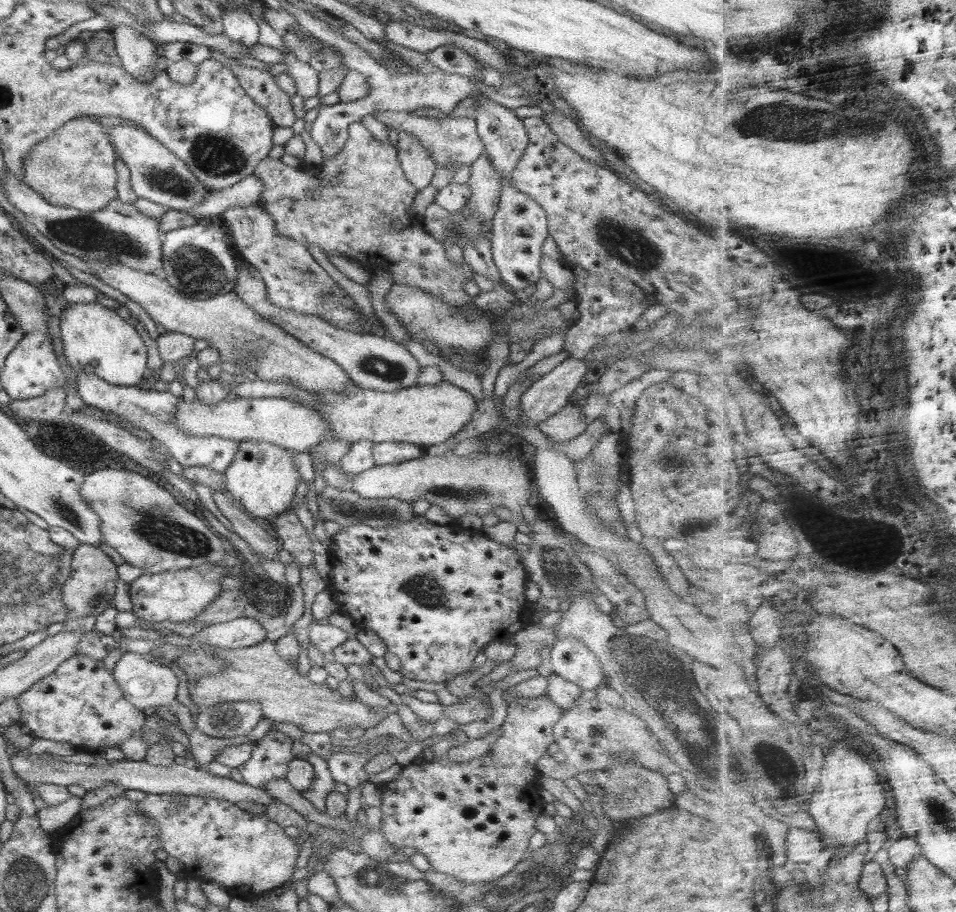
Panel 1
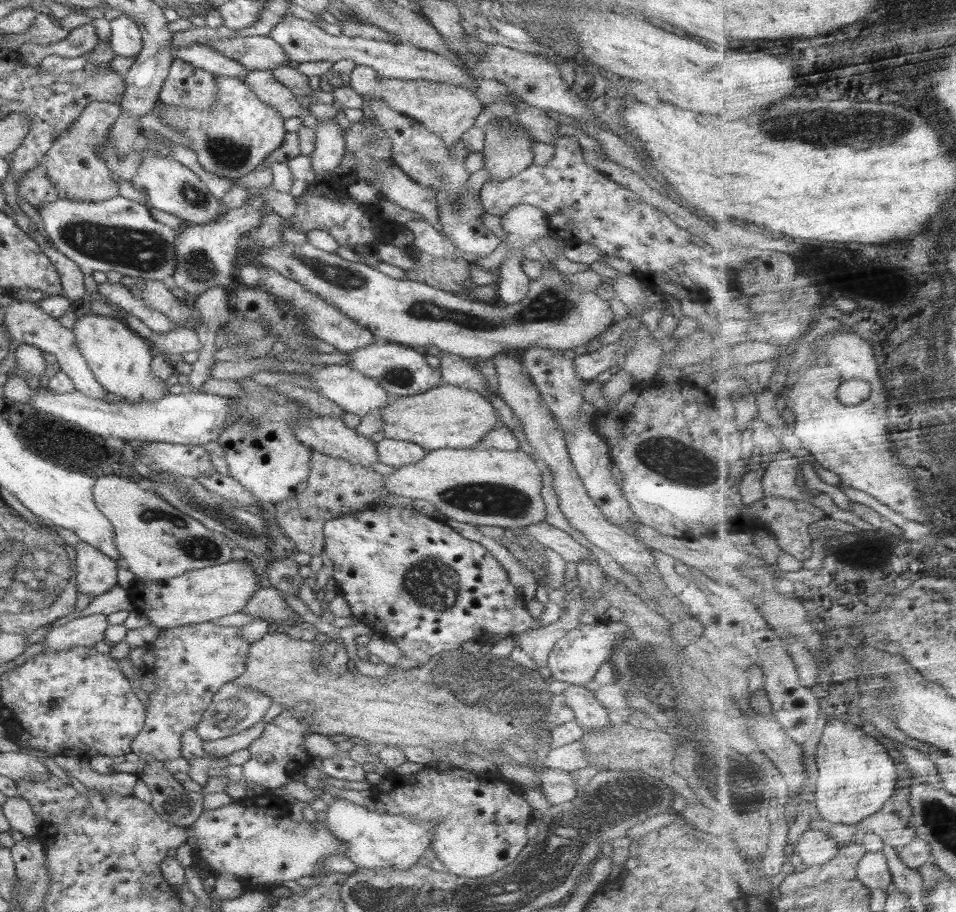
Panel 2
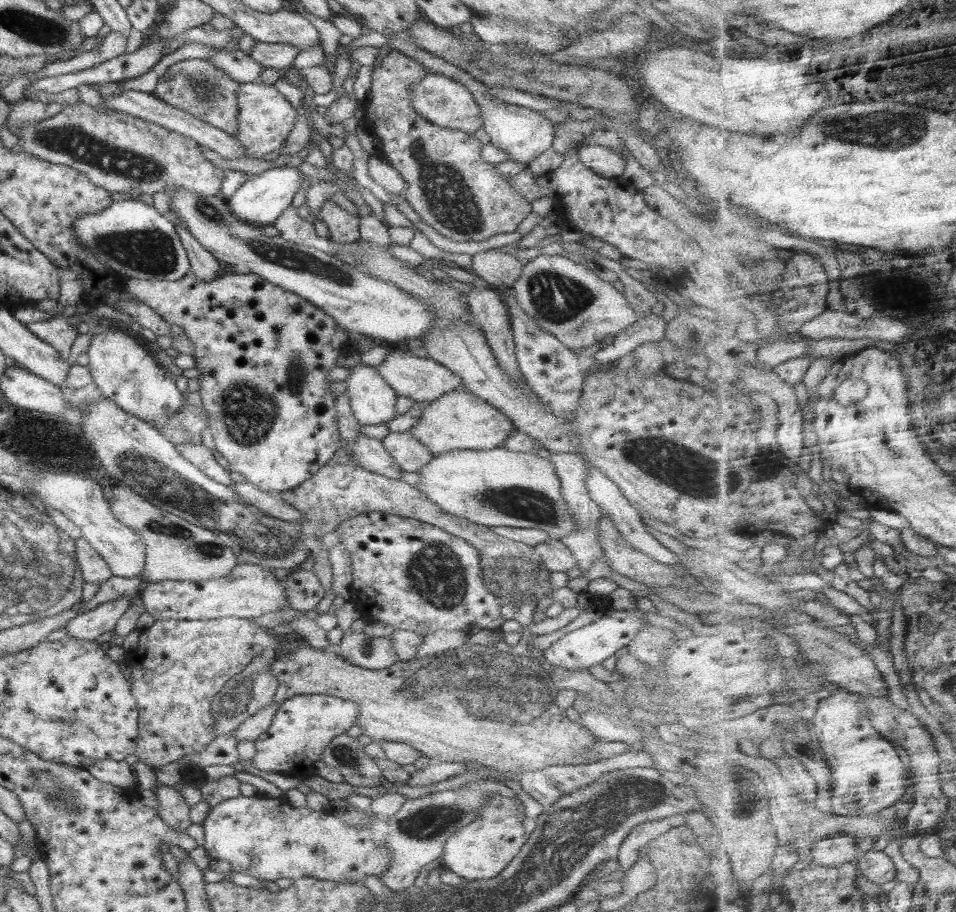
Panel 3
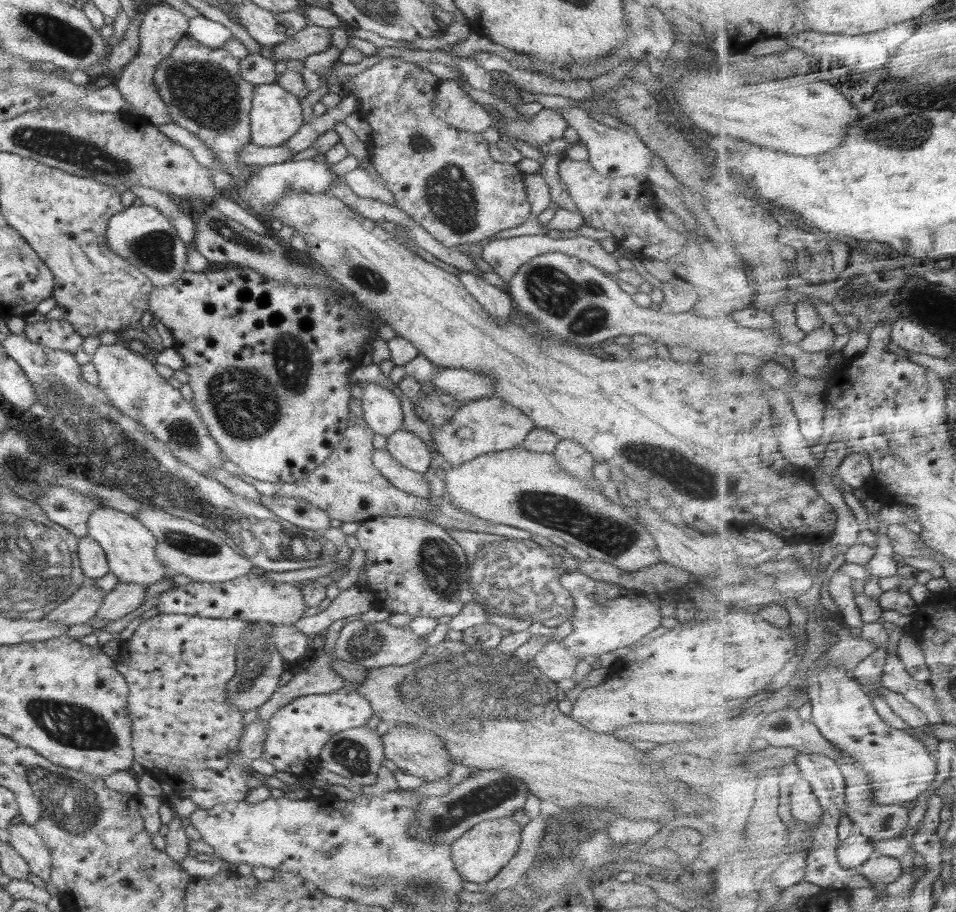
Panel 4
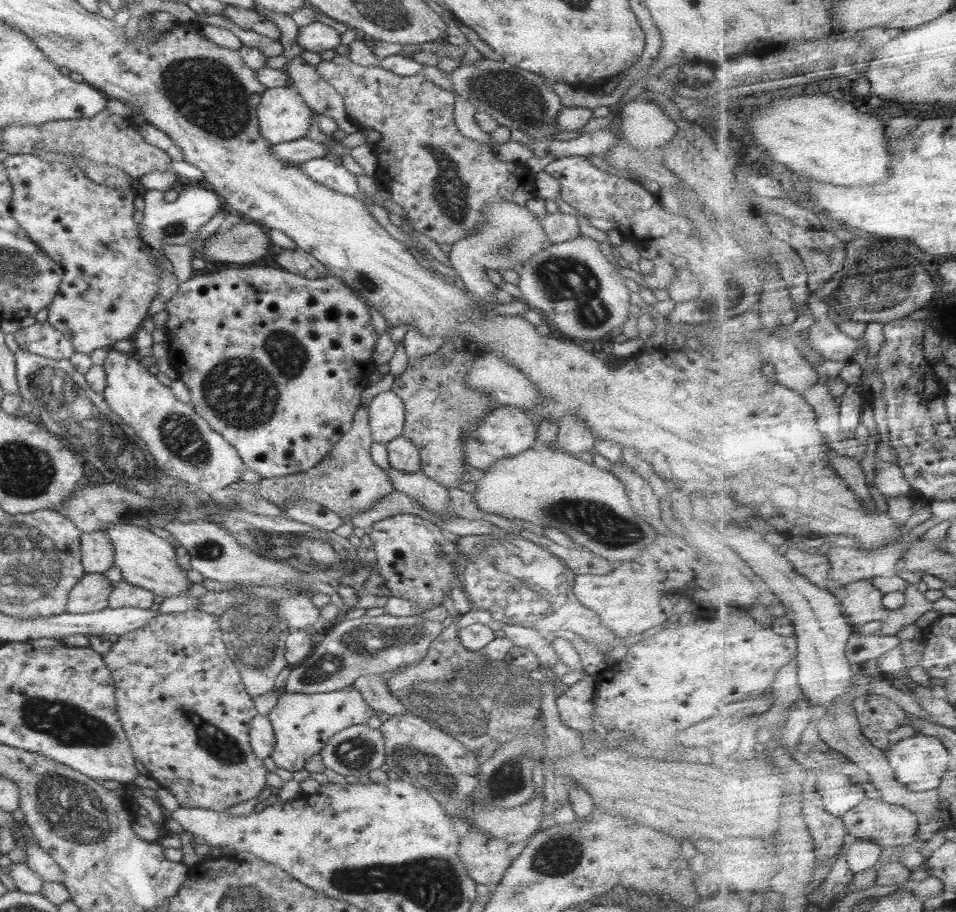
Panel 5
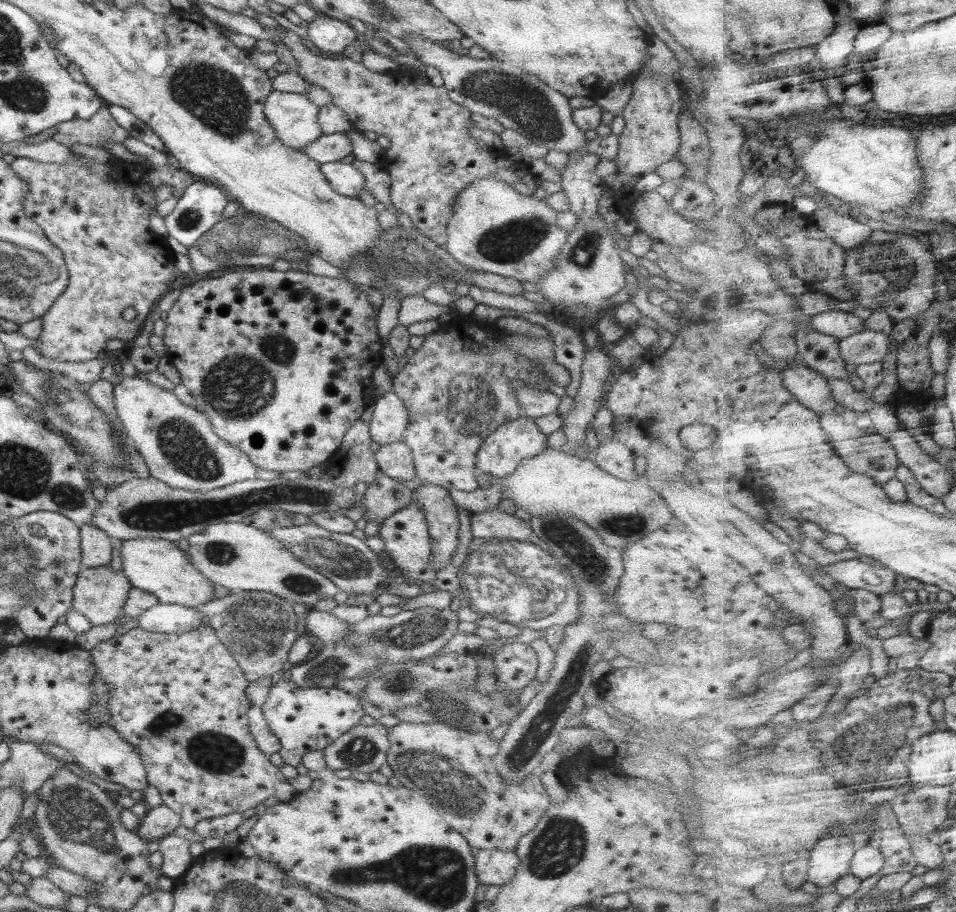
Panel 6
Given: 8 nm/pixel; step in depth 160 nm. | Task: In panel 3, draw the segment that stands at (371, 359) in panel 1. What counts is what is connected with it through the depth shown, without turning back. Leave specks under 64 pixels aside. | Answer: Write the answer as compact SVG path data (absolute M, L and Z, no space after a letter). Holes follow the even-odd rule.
M404 346L389 347L390 355L375 368L378 374L396 391L398 398L407 396L412 398L414 402L425 401L428 403L440 398L447 392L462 389L461 378L430 357L420 358L419 356L414 356L407 352Z

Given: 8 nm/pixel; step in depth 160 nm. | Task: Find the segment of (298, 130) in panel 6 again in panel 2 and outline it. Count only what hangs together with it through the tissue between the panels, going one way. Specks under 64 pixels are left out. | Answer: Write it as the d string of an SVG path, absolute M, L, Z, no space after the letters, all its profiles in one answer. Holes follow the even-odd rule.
M214 78L217 82L217 99L210 112L199 114L184 106L161 102L163 110L159 112L158 120L178 130L188 140L189 148L196 152L198 162L206 172L219 177L244 179L246 174L260 168L268 155L282 145L289 125L276 109L253 94L244 79Z

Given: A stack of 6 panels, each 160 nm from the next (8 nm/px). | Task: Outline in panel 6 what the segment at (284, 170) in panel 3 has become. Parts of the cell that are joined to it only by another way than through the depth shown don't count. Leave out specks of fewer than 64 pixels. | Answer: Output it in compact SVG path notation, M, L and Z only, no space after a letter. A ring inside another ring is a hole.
M336 161L321 164L321 171L331 187L340 194L357 198L365 188L364 175L352 163Z

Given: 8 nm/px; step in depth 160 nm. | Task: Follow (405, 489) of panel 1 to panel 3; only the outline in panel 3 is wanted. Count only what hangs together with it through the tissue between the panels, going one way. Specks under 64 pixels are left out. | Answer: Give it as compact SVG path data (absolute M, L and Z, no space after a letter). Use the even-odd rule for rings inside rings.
M494 447L490 450L452 450L433 456L428 464L418 471L419 485L416 489L422 496L432 500L440 510L470 520L472 523L489 526L509 526L510 528L532 528L548 533L554 539L564 539L576 531L577 524L560 496L560 482L553 465L537 453L508 450Z

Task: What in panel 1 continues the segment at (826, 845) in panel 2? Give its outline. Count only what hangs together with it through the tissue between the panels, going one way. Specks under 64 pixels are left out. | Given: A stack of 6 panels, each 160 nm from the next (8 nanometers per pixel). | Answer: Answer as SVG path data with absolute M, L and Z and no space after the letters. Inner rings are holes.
M792 827L787 837L788 857L800 866L815 861L824 852L825 846L818 830L810 831Z

